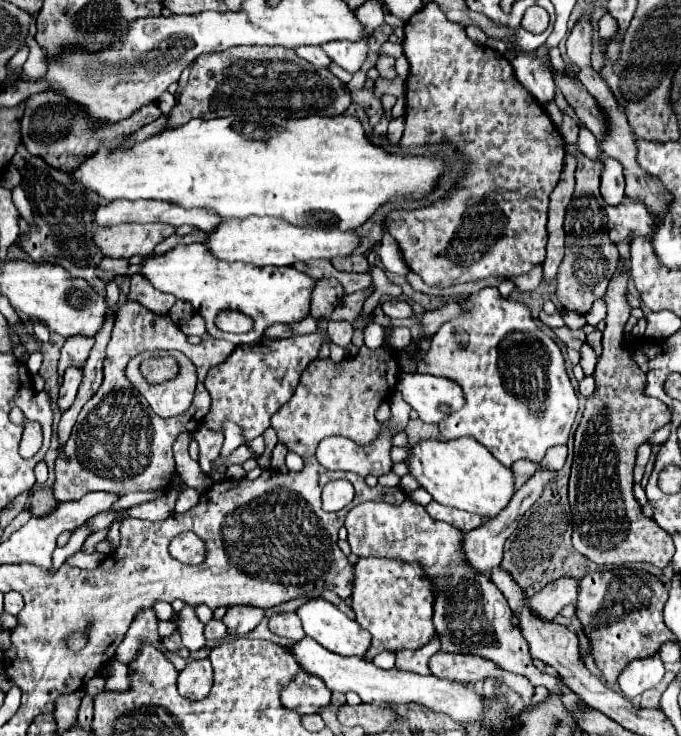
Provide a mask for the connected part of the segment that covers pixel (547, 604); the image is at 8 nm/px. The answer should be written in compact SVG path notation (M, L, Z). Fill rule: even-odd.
M562 575L560 579L548 583L538 595L530 597L528 605L536 615L544 619L554 619L566 605L576 603L576 597L578 597L578 579Z

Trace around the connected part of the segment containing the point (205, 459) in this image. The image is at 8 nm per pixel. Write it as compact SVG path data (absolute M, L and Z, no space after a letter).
M200 425L200 427L194 431L194 439L196 439L198 445L200 445L200 457L198 457L200 469L209 475L212 471L212 461L216 461L216 457L220 455L220 447L222 447L222 443L224 443L224 435L212 433L212 431L208 431L204 425Z

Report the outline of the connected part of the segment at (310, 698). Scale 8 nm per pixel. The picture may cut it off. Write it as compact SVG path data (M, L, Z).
M300 669L296 681L282 689L280 699L284 707L294 709L302 715L318 713L330 705L330 689L324 685L324 681Z

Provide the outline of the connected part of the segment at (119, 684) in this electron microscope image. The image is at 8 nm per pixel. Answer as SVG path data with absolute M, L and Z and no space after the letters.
M112 657L106 669L110 675L106 681L106 691L126 691L128 689L128 665Z

